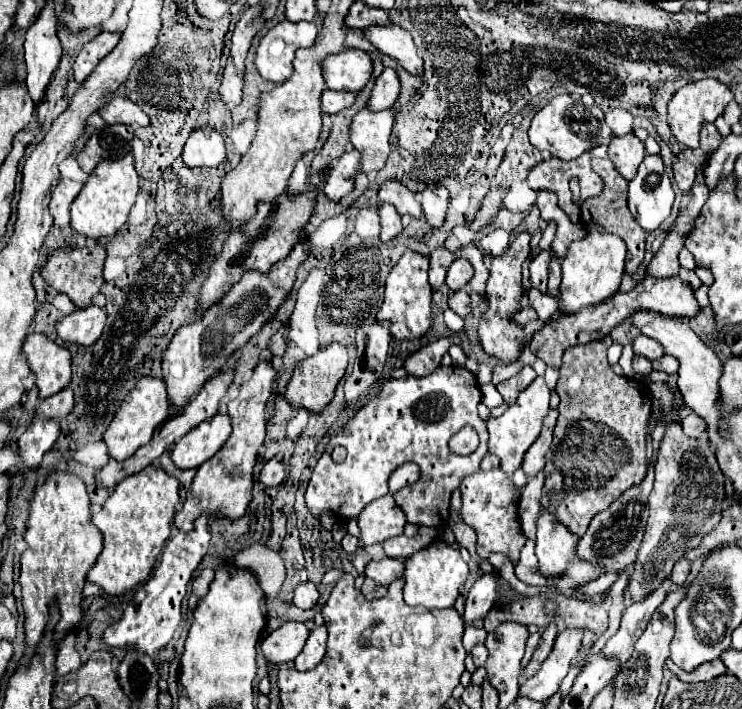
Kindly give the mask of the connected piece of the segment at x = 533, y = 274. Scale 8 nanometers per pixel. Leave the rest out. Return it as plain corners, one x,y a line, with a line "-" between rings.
540,251
538,257
530,263
530,283
536,287
542,295
548,291
548,263
550,263
550,251

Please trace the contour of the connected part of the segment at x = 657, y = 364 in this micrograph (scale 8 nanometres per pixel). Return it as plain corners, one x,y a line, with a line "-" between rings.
662,355
660,359
652,361
652,367
656,371
666,371
670,375
676,375
676,371
678,371
678,359
674,359
672,355

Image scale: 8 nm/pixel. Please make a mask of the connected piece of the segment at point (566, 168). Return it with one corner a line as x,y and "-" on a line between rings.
582,153
582,155
580,155
578,159
574,159
574,161
562,161
562,159
558,159
558,157
544,159
542,163
534,165
534,169
530,171
528,181
530,181
530,187
532,187
532,189
550,189
550,191
554,191
554,193
558,195
558,203
560,203
560,207
562,207
562,211
564,211
566,215
580,215
580,205
574,201
572,191
570,191
570,185
568,185
572,177
576,177
578,181
586,181
586,197
598,195
598,193
602,191
602,187
604,187
604,181
600,179
600,175
596,175
596,173
592,171
592,167
590,167
590,153

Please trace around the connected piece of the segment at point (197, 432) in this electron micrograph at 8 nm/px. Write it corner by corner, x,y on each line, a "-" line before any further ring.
218,413
180,437
170,453
170,459
178,469
196,469
206,459
210,459
210,455
214,455
228,437
230,421
226,419
226,415

